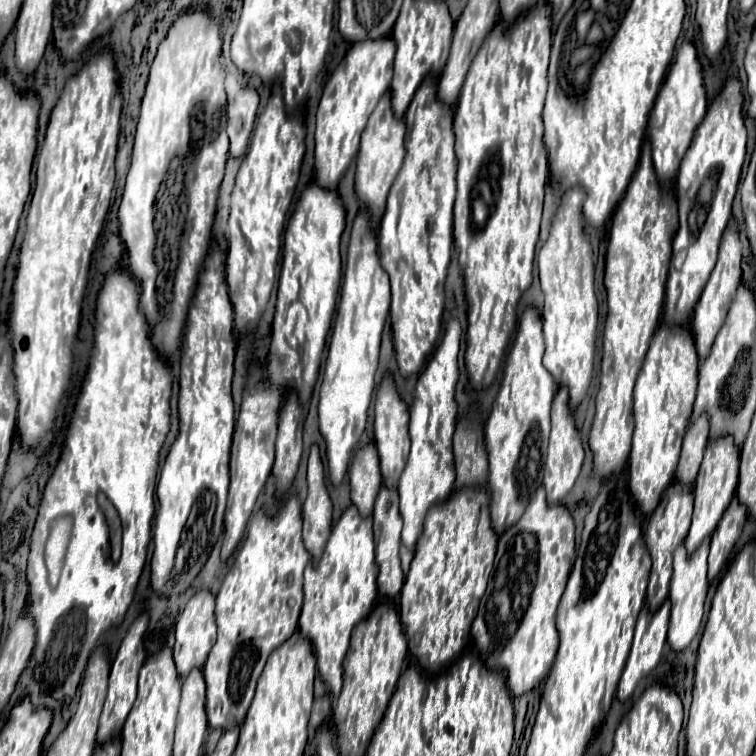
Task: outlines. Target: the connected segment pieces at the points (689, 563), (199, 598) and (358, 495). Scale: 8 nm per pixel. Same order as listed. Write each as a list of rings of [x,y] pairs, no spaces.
[[[703,542],[703,546],[699,546],[699,550],[695,550],[695,554],[687,554],[683,544],[679,544],[673,554],[673,576],[671,576],[671,586],[669,586],[671,620],[669,620],[669,632],[667,632],[667,640],[673,650],[687,648],[701,626],[703,604],[705,604],[707,588],[709,588],[707,552],[709,552],[709,542]]]
[[[199,590],[193,594],[193,598],[187,602],[185,610],[181,612],[177,624],[175,624],[175,646],[173,646],[173,660],[177,664],[179,676],[185,678],[191,668],[201,668],[207,660],[207,654],[211,650],[211,646],[215,644],[215,594],[211,594],[209,590]]]
[[[367,444],[359,448],[351,460],[349,470],[349,486],[351,486],[351,502],[357,506],[359,514],[371,516],[375,496],[381,488],[381,472],[379,472],[379,456],[375,444]]]

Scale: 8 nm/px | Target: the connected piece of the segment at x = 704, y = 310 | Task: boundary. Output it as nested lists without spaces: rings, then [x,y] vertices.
[[[731,218],[731,222],[727,224],[727,230],[723,232],[723,242],[719,244],[719,258],[717,258],[717,264],[715,264],[715,270],[711,272],[711,278],[695,306],[695,312],[693,312],[693,334],[695,334],[695,344],[697,344],[697,354],[699,358],[707,358],[711,346],[713,346],[713,340],[719,332],[719,328],[723,326],[725,322],[725,316],[727,316],[727,310],[729,310],[729,304],[735,296],[735,290],[737,290],[737,284],[741,282],[741,240],[739,240],[739,230],[737,230],[737,224],[735,220]]]

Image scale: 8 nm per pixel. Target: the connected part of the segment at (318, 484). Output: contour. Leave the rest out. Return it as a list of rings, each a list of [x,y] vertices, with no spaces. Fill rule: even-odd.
[[[311,446],[307,463],[307,500],[303,504],[303,542],[315,562],[331,534],[331,498],[325,486],[325,468],[319,448]]]

